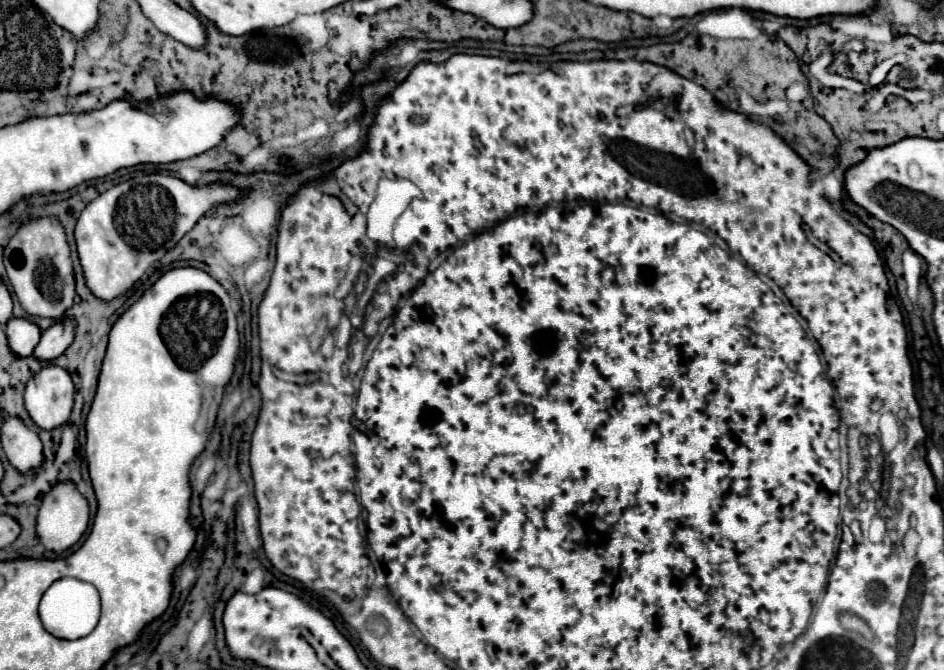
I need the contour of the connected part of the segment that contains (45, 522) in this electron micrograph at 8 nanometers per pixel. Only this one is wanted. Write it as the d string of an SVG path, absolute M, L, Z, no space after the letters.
M59 482L57 486L51 488L49 494L43 496L35 530L37 530L37 538L43 544L43 548L59 554L71 548L83 536L83 532L87 530L87 524L89 524L87 500L81 496L81 492L77 490L73 482Z

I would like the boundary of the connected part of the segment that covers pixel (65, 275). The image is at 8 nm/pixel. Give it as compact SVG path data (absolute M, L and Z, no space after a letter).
M41 218L23 224L5 248L5 268L21 308L29 316L59 320L73 306L73 264L69 256L69 244L65 240L65 230L57 218Z

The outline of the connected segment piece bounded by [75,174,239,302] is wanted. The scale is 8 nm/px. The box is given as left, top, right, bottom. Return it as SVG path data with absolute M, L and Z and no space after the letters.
M145 174L109 188L87 204L75 226L75 242L87 288L105 302L123 296L209 208L231 202L237 196L239 190L233 186L189 186L165 174Z

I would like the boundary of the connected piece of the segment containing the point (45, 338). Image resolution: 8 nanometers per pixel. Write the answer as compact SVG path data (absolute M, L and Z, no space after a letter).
M69 318L59 320L57 324L53 324L41 334L41 342L35 348L33 358L39 362L55 360L69 348L69 344L73 342L73 336L75 336L75 324Z

